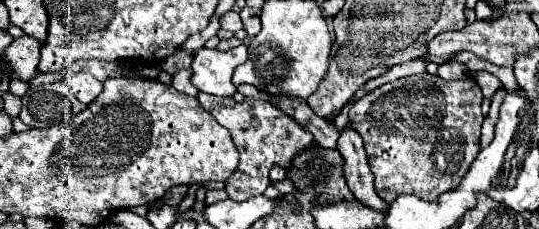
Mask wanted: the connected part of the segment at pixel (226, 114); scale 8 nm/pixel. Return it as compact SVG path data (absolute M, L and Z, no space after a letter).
M198 93L200 105L210 111L220 125L224 125L232 141L240 153L240 165L232 173L232 177L226 181L226 191L230 199L244 201L254 195L262 195L264 189L270 185L268 171L272 165L282 165L288 169L292 157L306 149L312 143L312 135L306 129L300 129L292 117L280 113L272 103L260 101L260 99L244 99L242 103L236 103L232 97L212 97L208 93Z

